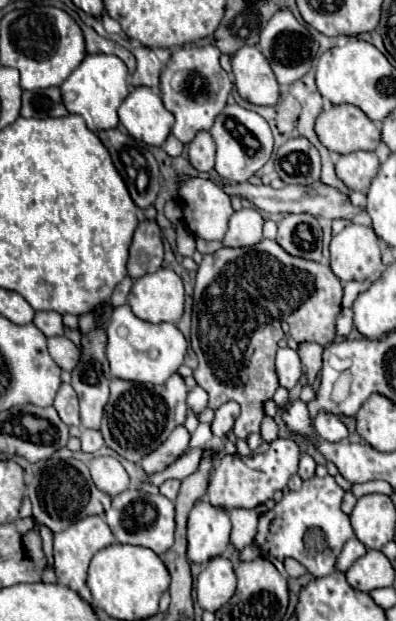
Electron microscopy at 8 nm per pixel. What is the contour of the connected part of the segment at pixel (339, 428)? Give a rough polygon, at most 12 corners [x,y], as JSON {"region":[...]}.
{"region":[[321,412],[313,420],[317,436],[341,442],[349,436],[335,414]]}

